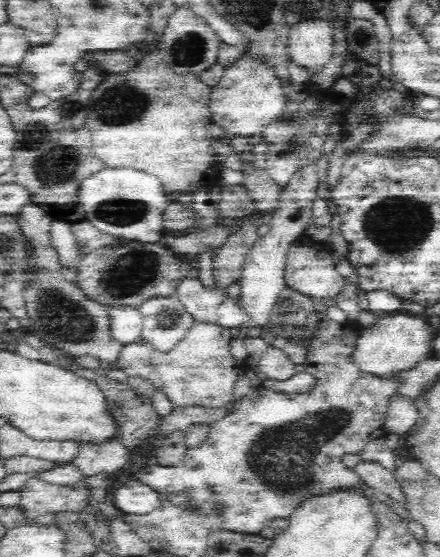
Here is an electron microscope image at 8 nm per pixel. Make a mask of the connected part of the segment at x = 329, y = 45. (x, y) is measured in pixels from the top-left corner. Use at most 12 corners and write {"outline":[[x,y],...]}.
{"outline":[[332,21],[294,23],[292,59],[316,74],[332,58]]}

